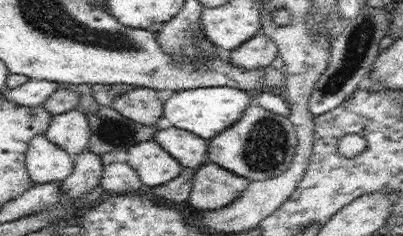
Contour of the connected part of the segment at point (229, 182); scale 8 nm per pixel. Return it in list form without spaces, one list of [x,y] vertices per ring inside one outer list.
[[[208,161],[195,170],[188,200],[190,205],[202,212],[213,212],[232,203],[247,190],[249,183],[244,177]]]

